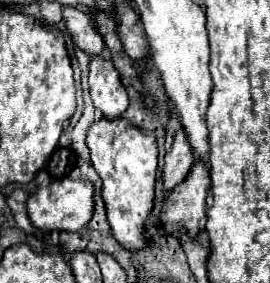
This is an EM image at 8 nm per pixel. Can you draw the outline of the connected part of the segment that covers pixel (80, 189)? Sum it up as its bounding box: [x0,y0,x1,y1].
[28,176,94,232]

